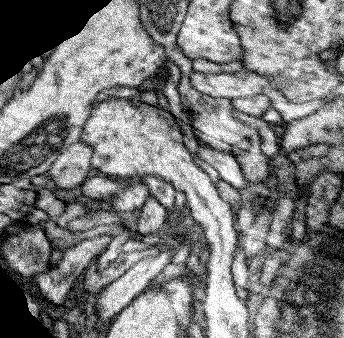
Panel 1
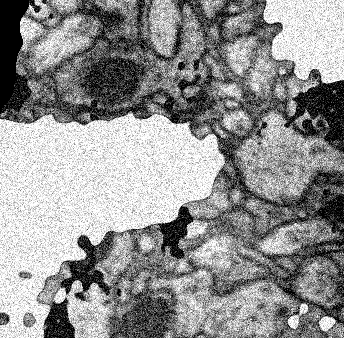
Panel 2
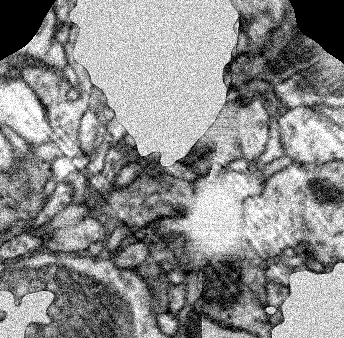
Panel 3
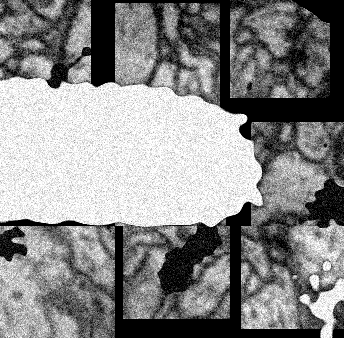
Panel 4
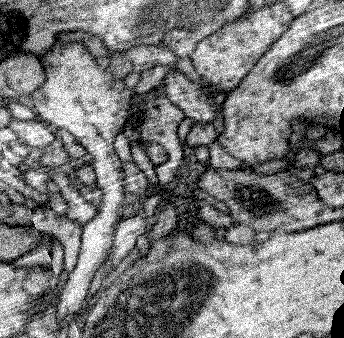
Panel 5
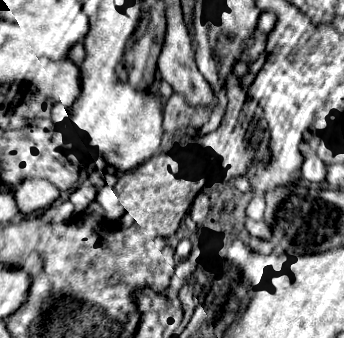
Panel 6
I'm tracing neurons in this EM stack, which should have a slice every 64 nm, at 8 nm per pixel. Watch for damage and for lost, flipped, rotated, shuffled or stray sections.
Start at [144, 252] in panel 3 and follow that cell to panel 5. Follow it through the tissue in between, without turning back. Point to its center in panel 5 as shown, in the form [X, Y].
[167, 220]

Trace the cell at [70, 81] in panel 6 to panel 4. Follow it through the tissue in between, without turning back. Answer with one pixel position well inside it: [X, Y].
[312, 142]

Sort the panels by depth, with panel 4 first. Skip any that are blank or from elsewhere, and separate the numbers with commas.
4, 1, 5, 3, 2, 6

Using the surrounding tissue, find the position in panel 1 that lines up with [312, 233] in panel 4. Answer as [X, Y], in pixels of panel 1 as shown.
[131, 69]

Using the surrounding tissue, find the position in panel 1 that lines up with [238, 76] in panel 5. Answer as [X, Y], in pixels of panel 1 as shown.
[232, 43]

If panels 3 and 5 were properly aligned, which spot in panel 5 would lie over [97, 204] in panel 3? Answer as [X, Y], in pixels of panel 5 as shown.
[113, 206]

